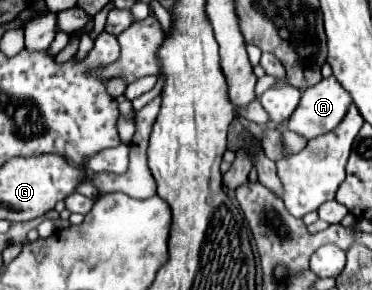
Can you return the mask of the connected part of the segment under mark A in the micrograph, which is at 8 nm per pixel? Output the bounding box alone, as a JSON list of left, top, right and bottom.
[287,76,353,140]

